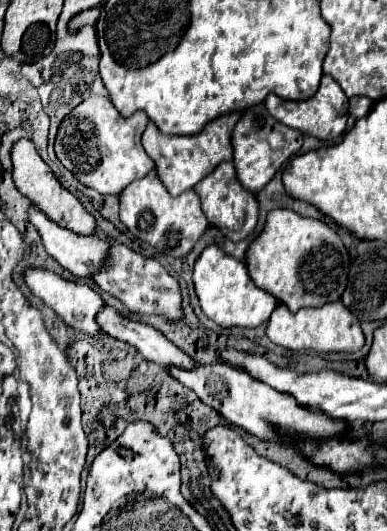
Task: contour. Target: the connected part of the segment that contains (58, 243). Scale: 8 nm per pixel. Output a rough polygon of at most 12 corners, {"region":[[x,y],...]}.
{"region":[[38,207],[28,217],[48,255],[74,277],[92,281],[108,257],[96,235],[76,235]]}

